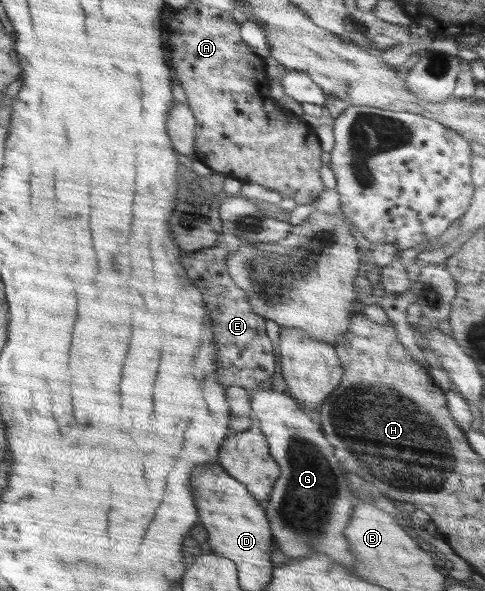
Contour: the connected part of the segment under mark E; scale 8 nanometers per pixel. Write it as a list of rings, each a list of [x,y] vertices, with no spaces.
[[[221,244],[194,251],[182,257],[181,264],[184,267],[186,276],[200,289],[202,298],[207,308],[208,314],[214,324],[215,347],[218,348],[217,366],[220,370],[215,374],[216,380],[224,386],[240,386],[250,391],[257,390],[258,386],[264,380],[272,377],[276,372],[276,357],[277,347],[266,335],[265,318],[257,315],[250,306],[248,297],[245,292],[231,279],[227,271],[227,258],[231,252]]]

